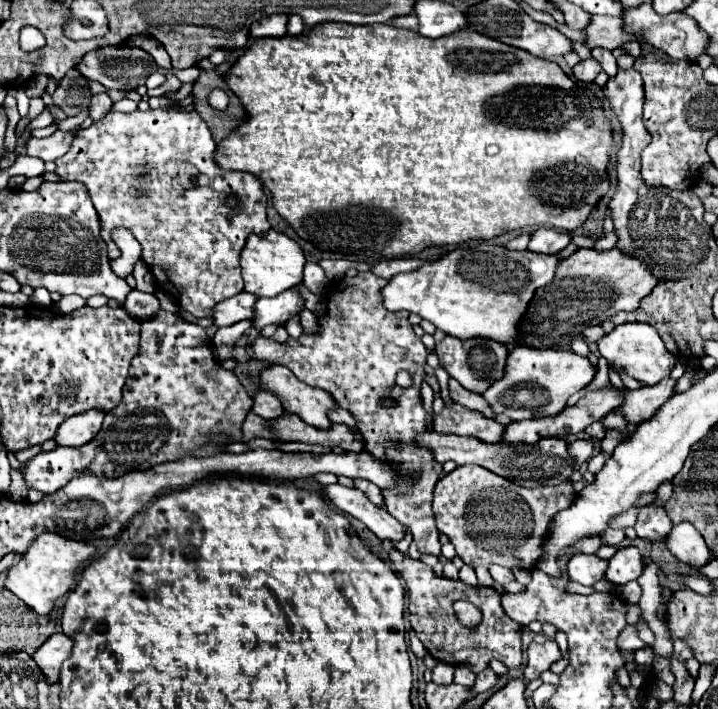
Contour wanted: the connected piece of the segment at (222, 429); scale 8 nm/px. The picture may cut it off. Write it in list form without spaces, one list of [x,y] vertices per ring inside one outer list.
[[[160,310],[152,320],[142,322],[140,350],[132,358],[130,372],[122,390],[122,400],[116,408],[106,414],[102,430],[94,440],[78,448],[56,448],[52,452],[40,452],[32,460],[24,462],[18,472],[24,478],[26,488],[40,490],[44,494],[54,494],[58,488],[66,486],[78,474],[94,474],[106,478],[118,478],[126,472],[154,468],[158,464],[194,456],[194,450],[208,444],[214,436],[228,436],[232,442],[242,438],[242,422],[250,412],[250,394],[240,384],[238,376],[230,370],[220,368],[210,350],[210,338],[206,330],[198,324],[188,324],[178,314]]]

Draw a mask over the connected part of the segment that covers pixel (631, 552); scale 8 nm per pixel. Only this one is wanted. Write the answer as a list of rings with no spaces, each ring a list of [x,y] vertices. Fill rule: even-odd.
[[[624,546],[618,548],[618,552],[608,560],[606,578],[612,584],[626,584],[630,580],[636,580],[644,570],[644,560],[636,546]]]

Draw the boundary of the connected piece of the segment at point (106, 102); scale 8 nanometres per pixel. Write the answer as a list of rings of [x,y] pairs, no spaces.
[[[106,92],[94,94],[92,96],[92,102],[90,102],[90,116],[94,120],[100,120],[110,110],[110,106],[112,106],[112,98]]]

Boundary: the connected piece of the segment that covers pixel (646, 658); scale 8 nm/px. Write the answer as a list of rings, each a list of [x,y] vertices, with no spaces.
[[[650,647],[639,649],[634,653],[634,661],[639,665],[651,666],[653,658],[654,652]]]

